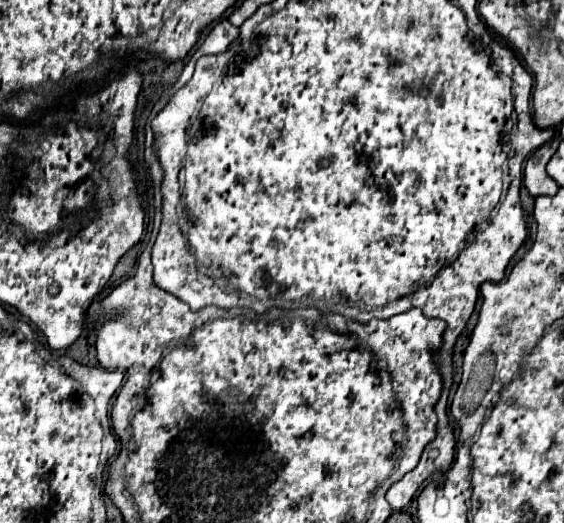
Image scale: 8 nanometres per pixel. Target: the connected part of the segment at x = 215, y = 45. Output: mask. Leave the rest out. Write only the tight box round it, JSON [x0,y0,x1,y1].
[188,21,240,65]

